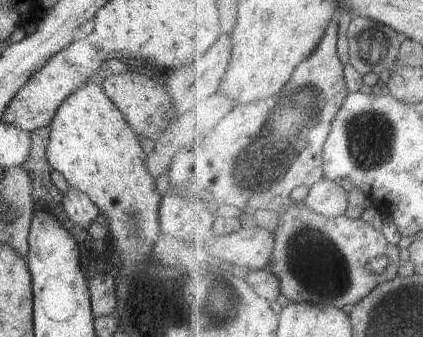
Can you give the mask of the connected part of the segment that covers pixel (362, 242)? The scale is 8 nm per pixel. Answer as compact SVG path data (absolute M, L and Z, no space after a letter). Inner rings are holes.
M308 205L301 209L295 206L281 213L279 227L276 233L276 252L274 253L273 269L283 281L284 294L295 302L311 302L319 305L337 306L343 309L347 305L357 305L363 301L375 287L381 283L394 280L399 275L401 267L401 247L394 245L385 237L383 231L375 229L375 225L364 221L363 218L352 219L349 215L336 218L317 213ZM387 256L390 266L385 273L375 273L371 269L371 259L374 257Z

